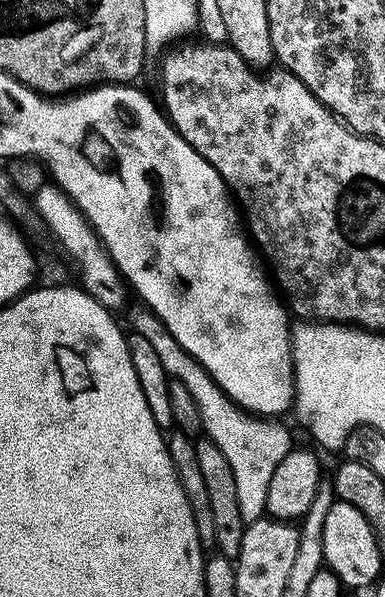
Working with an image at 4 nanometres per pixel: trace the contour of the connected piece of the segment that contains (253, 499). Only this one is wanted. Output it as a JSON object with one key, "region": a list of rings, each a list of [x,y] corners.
{"region":[[[146,314],[139,320],[138,335],[149,338],[161,358],[161,366],[165,366],[167,375],[172,380],[183,382],[193,396],[193,401],[200,411],[201,422],[206,439],[212,440],[229,458],[229,466],[233,466],[233,474],[237,478],[237,502],[241,502],[241,518],[246,524],[256,524],[267,516],[269,502],[269,485],[273,482],[273,474],[277,474],[277,466],[285,462],[285,458],[293,450],[292,429],[282,428],[282,423],[260,418],[227,397],[225,390],[217,386],[217,382],[207,373],[205,366],[197,362],[181,347],[164,329],[163,324],[153,314]]]}

